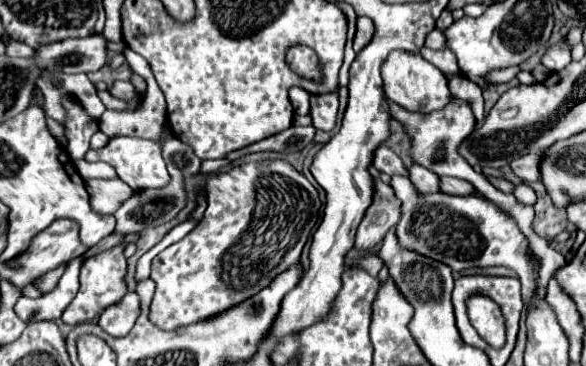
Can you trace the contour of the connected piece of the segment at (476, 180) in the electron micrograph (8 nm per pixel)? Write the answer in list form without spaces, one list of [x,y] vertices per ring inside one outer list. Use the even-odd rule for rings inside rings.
[[[453,99],[453,103],[445,105],[445,109],[437,111],[437,113],[409,113],[407,109],[401,109],[397,103],[393,101],[387,101],[389,103],[389,109],[391,109],[391,117],[397,119],[403,127],[405,127],[405,133],[409,135],[411,139],[411,149],[409,149],[409,155],[413,159],[413,163],[433,171],[435,175],[439,177],[457,177],[457,179],[465,179],[469,181],[483,197],[487,197],[489,201],[493,201],[495,205],[499,205],[501,209],[505,209],[505,213],[509,213],[517,223],[519,223],[519,229],[527,235],[529,239],[529,245],[531,249],[535,251],[535,255],[541,259],[541,277],[539,277],[539,291],[545,291],[547,287],[547,281],[553,277],[553,273],[557,269],[561,269],[565,265],[565,257],[555,251],[545,239],[537,237],[531,229],[531,221],[533,221],[533,207],[531,205],[521,205],[521,201],[517,201],[513,195],[507,195],[499,189],[495,189],[483,175],[475,173],[471,169],[471,165],[465,161],[465,157],[461,157],[459,153],[459,145],[461,141],[465,141],[465,137],[469,137],[469,133],[473,131],[475,127],[475,117],[471,113],[471,107],[467,101],[461,101],[461,99]]]

